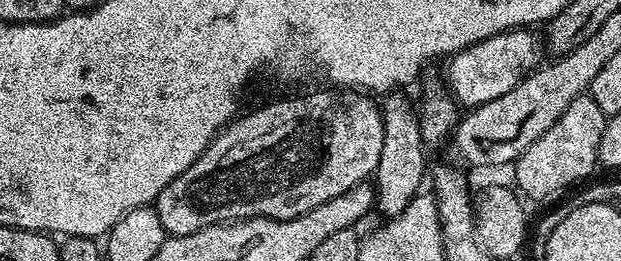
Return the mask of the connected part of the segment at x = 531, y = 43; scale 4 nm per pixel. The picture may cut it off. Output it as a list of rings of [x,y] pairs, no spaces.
[[[530,27],[509,29],[506,33],[497,33],[449,58],[450,88],[454,101],[462,107],[473,107],[492,103],[492,99],[500,99],[500,95],[508,95],[512,87],[539,68],[543,60],[544,41],[537,37],[535,30]]]

